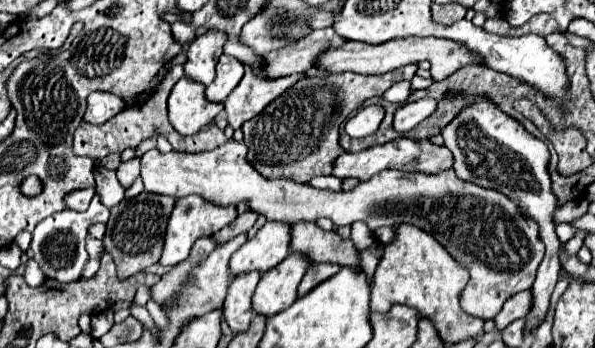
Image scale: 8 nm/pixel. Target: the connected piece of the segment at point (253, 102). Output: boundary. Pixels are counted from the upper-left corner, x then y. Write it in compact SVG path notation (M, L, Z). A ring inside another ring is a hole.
M255 57L255 61L247 63L245 77L225 99L227 121L233 129L239 129L245 121L259 115L271 101L281 97L281 93L305 77L305 73L295 73L289 77L267 79L263 77L263 69L265 61L261 61L261 57Z

